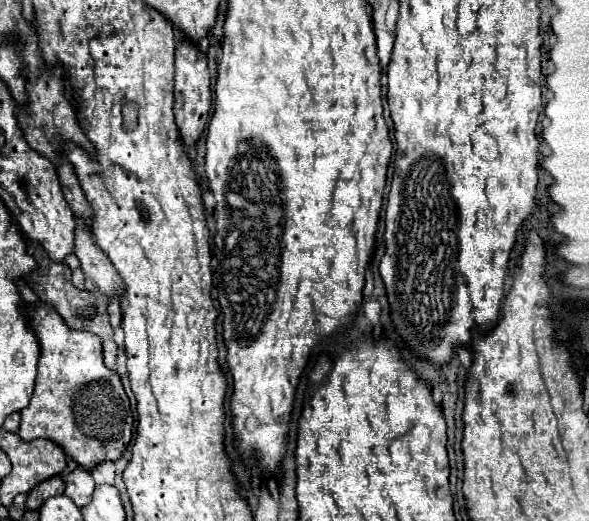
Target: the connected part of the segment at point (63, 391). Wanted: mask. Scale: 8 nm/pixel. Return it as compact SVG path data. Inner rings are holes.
M27 303L23 307L23 317L29 321L31 331L35 333L41 357L39 357L39 375L35 381L35 391L31 403L21 411L19 437L23 441L33 439L51 439L55 441L69 457L73 457L79 465L91 469L101 461L113 461L123 455L131 437L133 437L133 413L129 407L129 397L121 385L121 379L115 371L103 365L103 347L99 337L85 331L75 331L65 325L63 317L47 303Z

